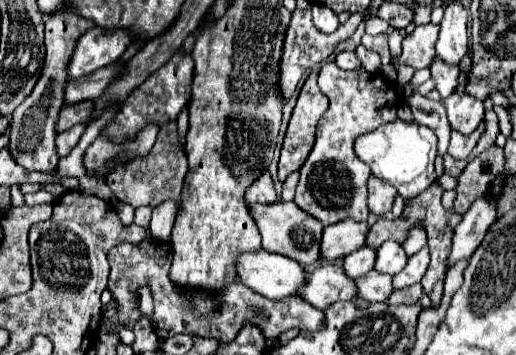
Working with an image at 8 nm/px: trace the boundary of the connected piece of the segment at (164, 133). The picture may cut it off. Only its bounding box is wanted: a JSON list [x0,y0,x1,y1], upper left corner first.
[107,121,187,207]

